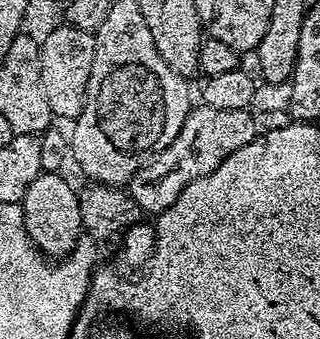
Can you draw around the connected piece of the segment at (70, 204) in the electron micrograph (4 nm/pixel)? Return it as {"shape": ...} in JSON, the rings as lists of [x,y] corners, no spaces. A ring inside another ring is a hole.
{"shape":[[[44,172],[29,184],[29,192],[25,192],[22,200],[23,227],[29,240],[48,259],[66,258],[77,244],[83,233],[81,224],[81,208],[76,187],[71,187],[59,172]]]}

